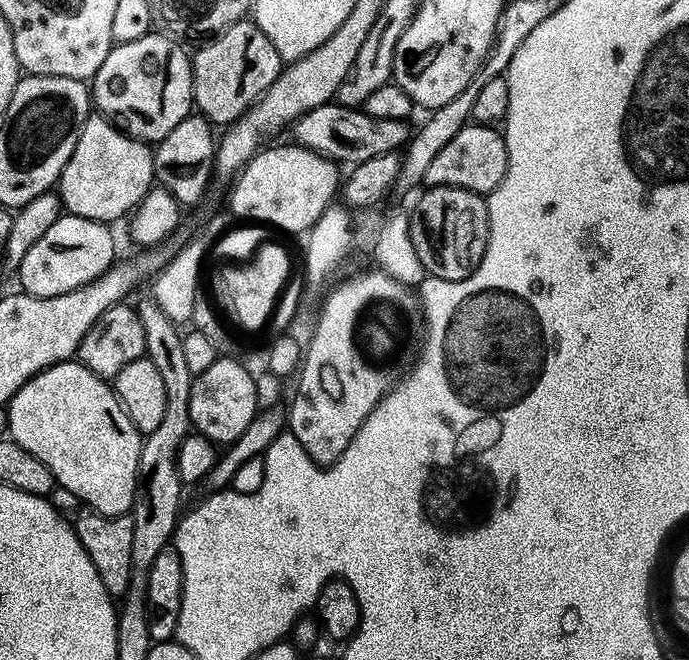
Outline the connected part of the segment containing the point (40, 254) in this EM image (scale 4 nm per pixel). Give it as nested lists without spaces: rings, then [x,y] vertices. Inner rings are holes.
[[[61,215],[60,220],[34,242],[34,246],[26,250],[26,258],[22,258],[18,269],[19,287],[31,296],[50,298],[86,286],[117,259],[116,240],[108,228],[111,227],[99,220]]]

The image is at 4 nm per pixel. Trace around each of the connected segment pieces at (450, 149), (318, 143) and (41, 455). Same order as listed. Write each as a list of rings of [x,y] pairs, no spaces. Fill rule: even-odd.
[[[468,122],[462,127],[445,148],[434,154],[430,170],[426,170],[424,184],[428,186],[458,186],[471,192],[490,194],[504,181],[508,151],[503,135],[487,124]]]
[[[329,102],[302,114],[290,125],[291,139],[302,148],[314,150],[341,165],[355,166],[366,158],[378,158],[378,154],[400,152],[410,139],[408,120],[394,118],[370,118],[360,108],[347,108],[339,102]]]
[[[75,359],[42,370],[9,400],[8,436],[50,470],[57,485],[104,516],[131,513],[142,433],[126,418],[115,391]]]

